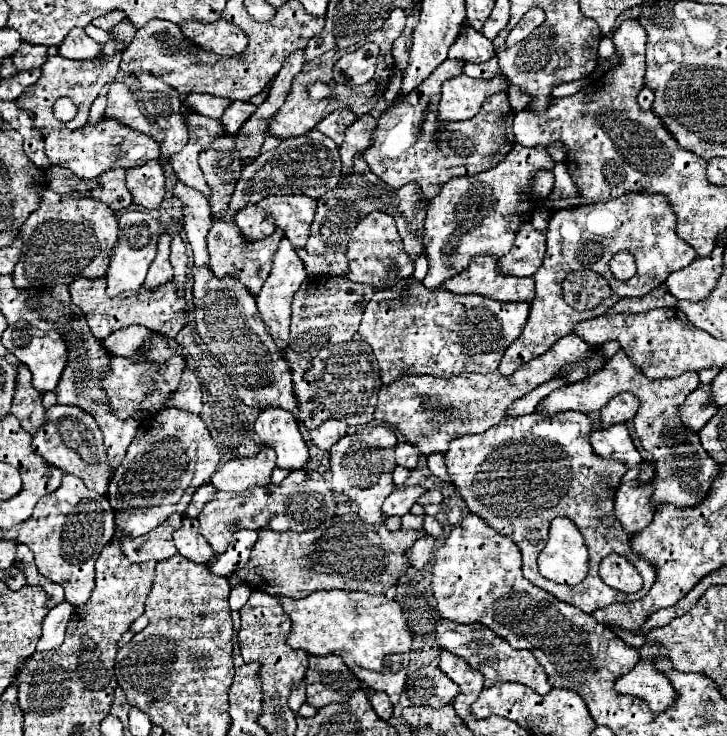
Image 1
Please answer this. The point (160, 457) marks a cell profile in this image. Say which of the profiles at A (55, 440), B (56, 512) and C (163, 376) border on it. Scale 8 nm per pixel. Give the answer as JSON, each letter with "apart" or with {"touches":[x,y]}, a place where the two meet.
{"A":{"touches":[110,482]},"B":{"touches":[114,518]},"C":{"touches":[158,412]}}

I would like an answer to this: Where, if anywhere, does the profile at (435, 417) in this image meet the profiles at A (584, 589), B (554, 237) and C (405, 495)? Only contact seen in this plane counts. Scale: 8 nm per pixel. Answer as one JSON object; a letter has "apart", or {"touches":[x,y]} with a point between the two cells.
{"A":{"touches":[472,434]},"B":{"touches":[533,357]},"C":"apart"}

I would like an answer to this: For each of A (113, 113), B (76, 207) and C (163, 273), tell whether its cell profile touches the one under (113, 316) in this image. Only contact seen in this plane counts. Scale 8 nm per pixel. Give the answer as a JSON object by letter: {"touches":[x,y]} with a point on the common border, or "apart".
{"A":"apart","B":{"touches":[86,277]},"C":{"touches":[157,287]}}

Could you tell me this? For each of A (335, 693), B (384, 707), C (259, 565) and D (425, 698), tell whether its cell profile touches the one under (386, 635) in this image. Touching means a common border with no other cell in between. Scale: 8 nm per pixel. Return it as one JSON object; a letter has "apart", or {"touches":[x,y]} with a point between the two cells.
{"A":{"touches":[327,655]},"B":{"touches":[386,695]},"C":{"touches":[331,589]},"D":{"touches":[405,681]}}

